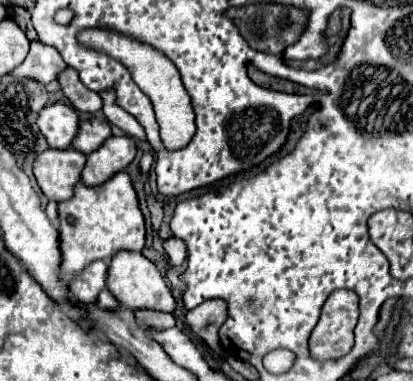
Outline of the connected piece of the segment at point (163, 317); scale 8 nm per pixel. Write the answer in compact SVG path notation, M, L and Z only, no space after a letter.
M136 310L134 312L134 316L136 316L136 320L140 320L140 322L144 322L146 326L150 326L150 328L172 328L174 324L176 324L176 320L174 320L174 316L172 314L168 314L168 312L156 312L156 310Z

